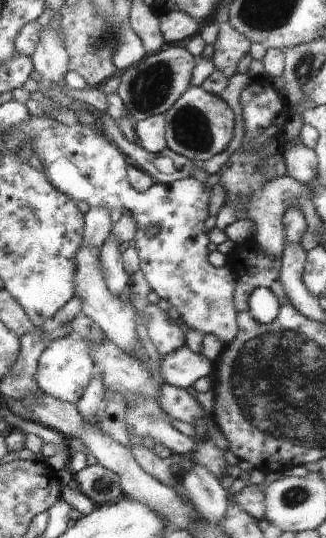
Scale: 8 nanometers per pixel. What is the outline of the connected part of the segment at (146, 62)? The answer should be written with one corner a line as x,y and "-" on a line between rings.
171,45
154,54
146,54
136,65
123,70
120,73
121,83
116,93
121,97
127,115
133,122
138,122
154,115
164,114
187,91
197,62
198,59
187,49

